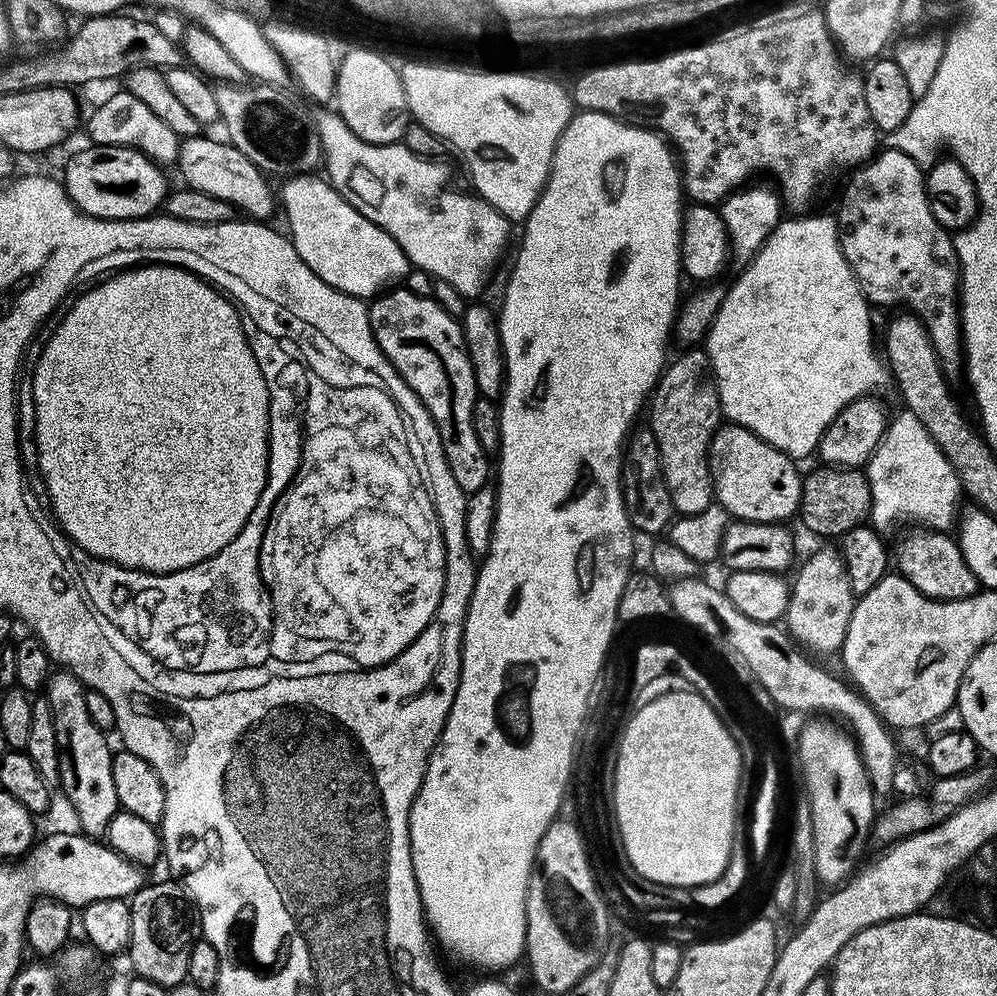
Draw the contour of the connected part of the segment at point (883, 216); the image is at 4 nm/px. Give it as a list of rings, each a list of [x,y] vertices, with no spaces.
[[[888,148],[877,151],[871,160],[867,161],[863,166],[857,167],[851,173],[852,176],[848,180],[848,185],[844,188],[844,193],[840,196],[840,213],[835,213],[836,231],[840,238],[840,252],[846,258],[849,268],[856,276],[856,281],[860,283],[860,289],[864,291],[864,298],[869,305],[876,304],[900,304],[901,309],[907,310],[912,315],[918,317],[926,326],[926,330],[930,334],[930,342],[934,346],[934,350],[938,354],[941,366],[944,367],[945,373],[959,373],[962,368],[962,333],[960,330],[960,302],[958,293],[960,291],[960,269],[956,259],[956,246],[953,237],[950,235],[949,229],[943,228],[938,222],[938,218],[934,218],[934,210],[930,210],[930,202],[926,194],[926,186],[924,185],[925,169],[916,165],[916,160],[912,156],[907,156],[904,152],[899,152],[896,148]]]

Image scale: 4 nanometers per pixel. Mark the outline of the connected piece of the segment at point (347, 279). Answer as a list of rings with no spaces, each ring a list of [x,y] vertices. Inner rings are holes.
[[[309,174],[283,181],[282,212],[284,208],[284,216],[288,219],[286,232],[302,262],[306,262],[322,282],[334,286],[334,290],[358,296],[365,302],[395,289],[410,271],[402,246],[398,246],[386,230],[354,210],[327,179],[318,177]]]

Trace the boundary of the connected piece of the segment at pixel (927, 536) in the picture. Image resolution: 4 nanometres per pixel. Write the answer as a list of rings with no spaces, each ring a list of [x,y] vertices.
[[[917,527],[897,548],[894,548],[894,564],[899,575],[907,578],[912,585],[931,600],[961,600],[970,598],[980,588],[978,578],[966,566],[966,558],[962,554],[959,543],[948,537],[944,530],[929,530]]]

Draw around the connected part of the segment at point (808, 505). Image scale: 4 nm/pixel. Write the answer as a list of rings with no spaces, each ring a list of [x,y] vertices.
[[[819,466],[803,477],[800,486],[801,520],[816,536],[839,538],[850,530],[861,527],[869,519],[872,511],[872,491],[867,475],[859,468],[838,468]]]

